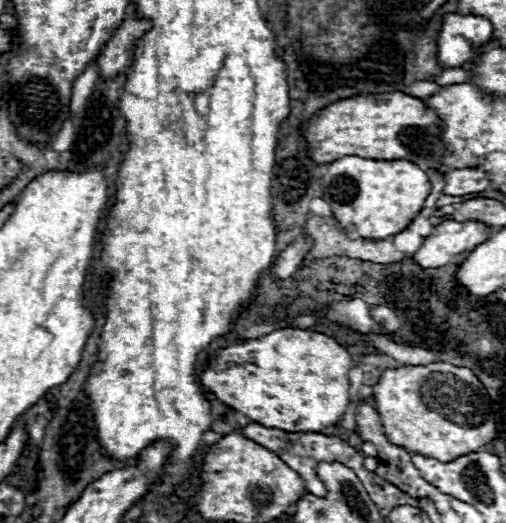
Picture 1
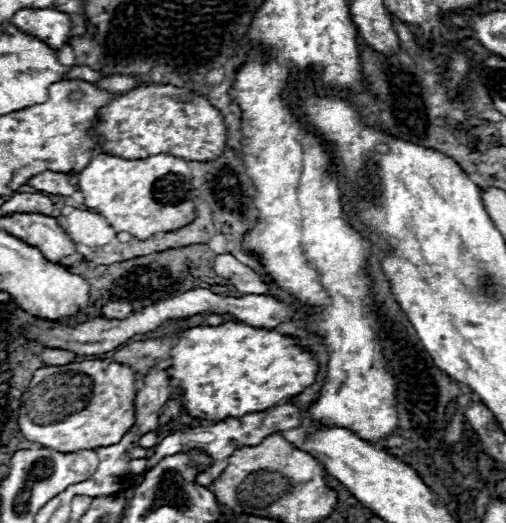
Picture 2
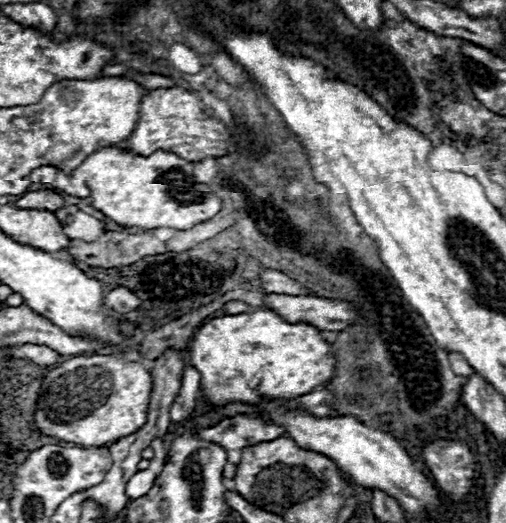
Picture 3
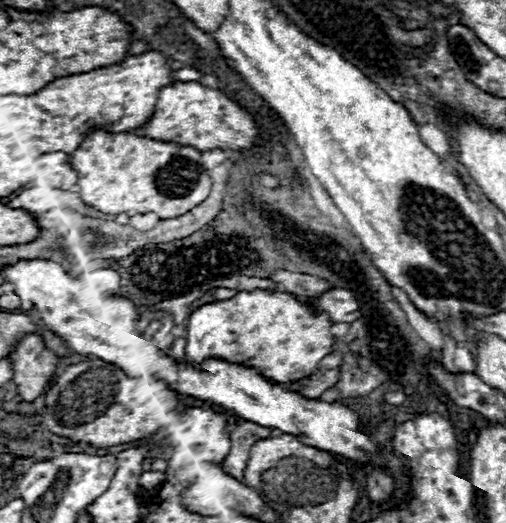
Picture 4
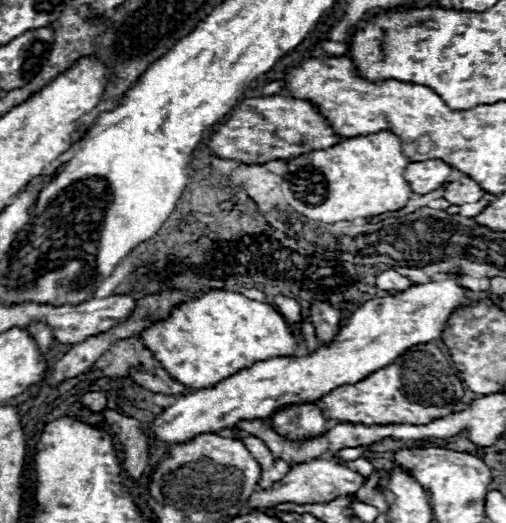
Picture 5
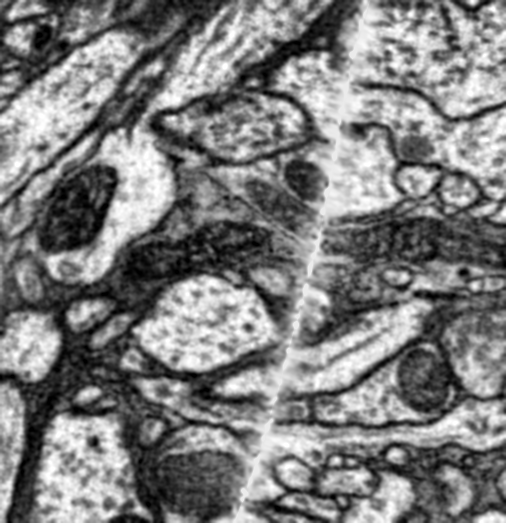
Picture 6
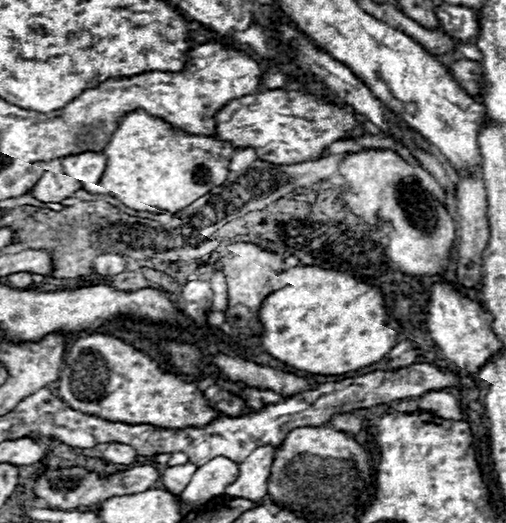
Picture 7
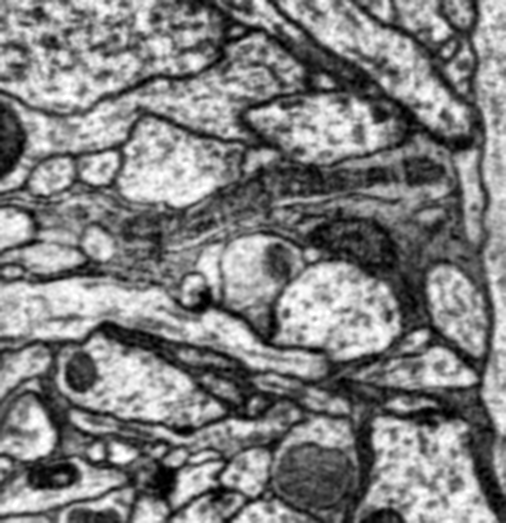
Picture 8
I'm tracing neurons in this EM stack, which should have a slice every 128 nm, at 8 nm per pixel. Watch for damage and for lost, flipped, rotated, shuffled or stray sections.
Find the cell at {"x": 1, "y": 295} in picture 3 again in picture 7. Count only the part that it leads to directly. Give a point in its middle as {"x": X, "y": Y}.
{"x": 19, "y": 280}

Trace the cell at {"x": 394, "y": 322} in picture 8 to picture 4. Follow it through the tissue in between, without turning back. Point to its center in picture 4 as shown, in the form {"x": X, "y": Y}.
{"x": 273, "y": 332}

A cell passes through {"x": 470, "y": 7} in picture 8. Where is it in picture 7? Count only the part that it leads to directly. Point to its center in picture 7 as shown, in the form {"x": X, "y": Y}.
{"x": 461, "y": 23}

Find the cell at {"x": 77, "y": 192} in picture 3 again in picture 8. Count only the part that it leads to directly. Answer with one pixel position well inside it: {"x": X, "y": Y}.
{"x": 100, "y": 169}

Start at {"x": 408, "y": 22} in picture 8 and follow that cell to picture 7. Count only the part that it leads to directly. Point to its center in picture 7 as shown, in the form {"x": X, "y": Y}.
{"x": 418, "y": 8}

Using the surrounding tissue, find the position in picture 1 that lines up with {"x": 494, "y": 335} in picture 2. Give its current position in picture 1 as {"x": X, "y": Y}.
{"x": 11, "y": 335}

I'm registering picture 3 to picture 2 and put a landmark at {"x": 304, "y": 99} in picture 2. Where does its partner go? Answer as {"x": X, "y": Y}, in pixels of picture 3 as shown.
{"x": 296, "y": 99}

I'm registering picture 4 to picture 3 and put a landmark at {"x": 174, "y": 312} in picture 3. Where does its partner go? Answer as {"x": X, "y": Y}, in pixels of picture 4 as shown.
{"x": 155, "y": 303}

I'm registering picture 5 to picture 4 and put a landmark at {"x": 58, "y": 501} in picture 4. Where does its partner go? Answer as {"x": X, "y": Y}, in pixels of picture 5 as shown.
{"x": 458, "y": 492}

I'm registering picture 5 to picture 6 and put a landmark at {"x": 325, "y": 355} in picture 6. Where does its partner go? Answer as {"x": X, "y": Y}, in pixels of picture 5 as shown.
{"x": 327, "y": 350}

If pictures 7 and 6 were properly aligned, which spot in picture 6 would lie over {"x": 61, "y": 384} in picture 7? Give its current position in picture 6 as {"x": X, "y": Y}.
{"x": 449, "y": 386}

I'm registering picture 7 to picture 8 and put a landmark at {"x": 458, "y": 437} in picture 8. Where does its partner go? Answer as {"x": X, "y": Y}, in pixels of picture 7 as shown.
{"x": 465, "y": 440}

